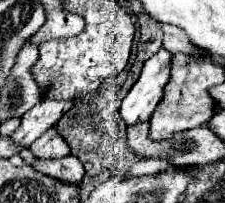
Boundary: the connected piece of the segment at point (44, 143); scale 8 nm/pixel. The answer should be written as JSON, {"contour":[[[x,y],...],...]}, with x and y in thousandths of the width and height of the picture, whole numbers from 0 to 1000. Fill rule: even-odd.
{"contour":[[[218,631],[182,680],[164,680],[138,719],[138,749],[164,778],[280,778],[307,768],[307,719],[289,709],[289,690],[253,660],[244,631]]]}

